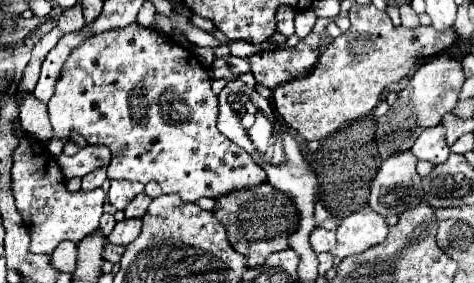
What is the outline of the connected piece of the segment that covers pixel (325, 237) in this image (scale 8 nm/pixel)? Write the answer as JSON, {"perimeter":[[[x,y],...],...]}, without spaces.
{"perimeter":[[[316,228],[310,234],[310,244],[314,248],[314,252],[330,252],[336,246],[336,232],[324,230],[324,228]]]}

